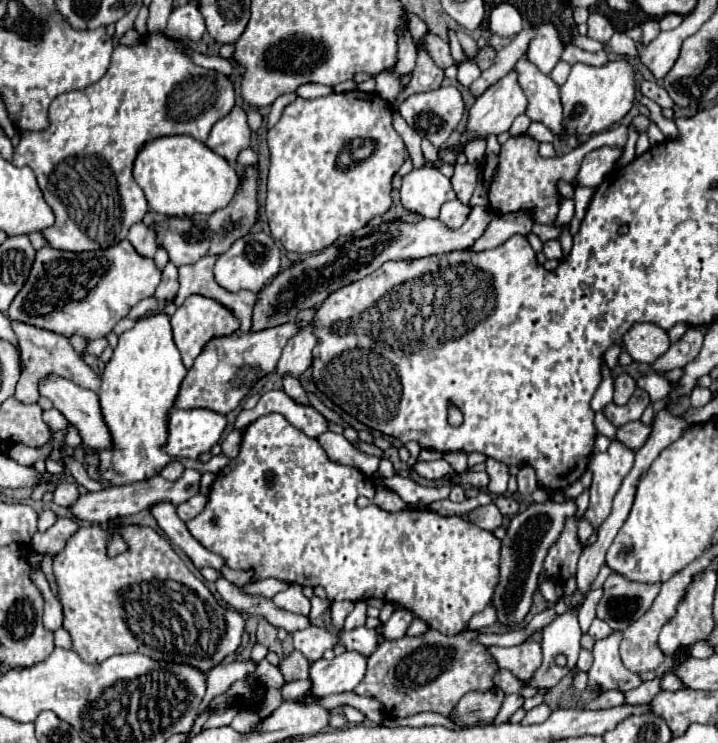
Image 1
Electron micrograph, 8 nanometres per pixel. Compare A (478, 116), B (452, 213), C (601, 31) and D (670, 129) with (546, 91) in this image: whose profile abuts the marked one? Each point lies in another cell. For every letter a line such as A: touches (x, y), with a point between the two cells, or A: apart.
A: touches (522, 90)
B: apart
C: apart
D: apart

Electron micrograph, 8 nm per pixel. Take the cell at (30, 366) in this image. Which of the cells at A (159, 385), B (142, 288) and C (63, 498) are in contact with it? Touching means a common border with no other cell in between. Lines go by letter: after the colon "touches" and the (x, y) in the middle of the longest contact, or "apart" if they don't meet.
A: touches (100, 383)
B: touches (40, 327)
C: apart

